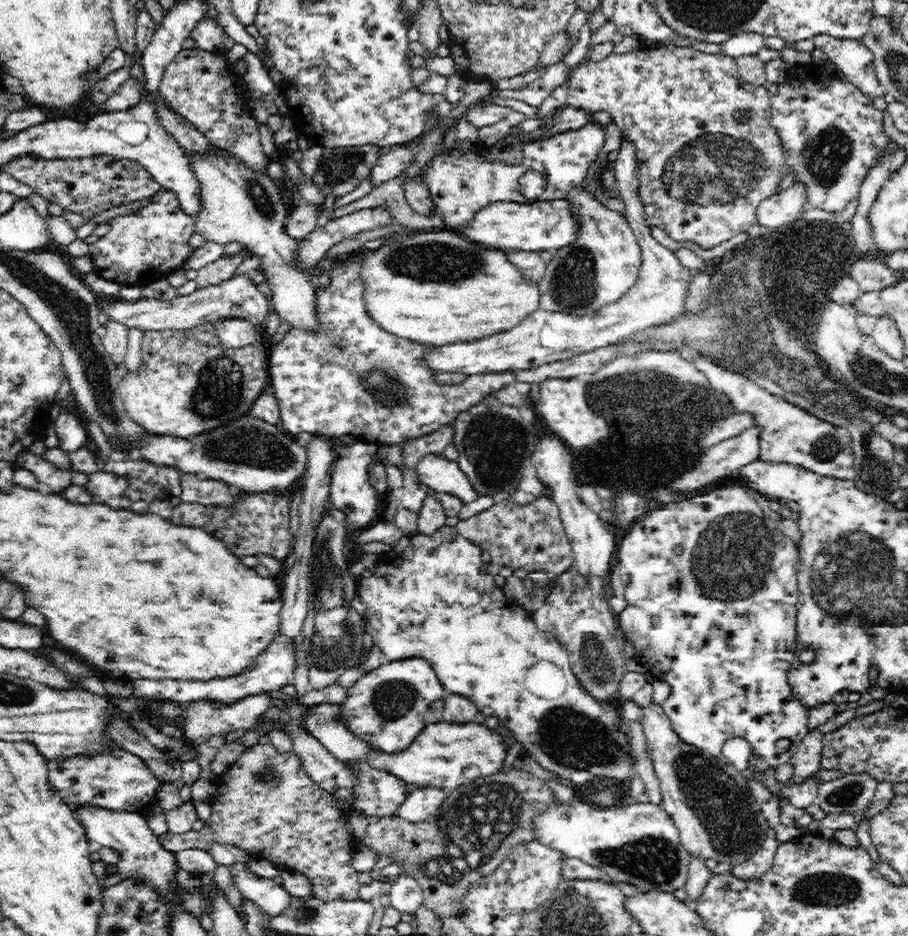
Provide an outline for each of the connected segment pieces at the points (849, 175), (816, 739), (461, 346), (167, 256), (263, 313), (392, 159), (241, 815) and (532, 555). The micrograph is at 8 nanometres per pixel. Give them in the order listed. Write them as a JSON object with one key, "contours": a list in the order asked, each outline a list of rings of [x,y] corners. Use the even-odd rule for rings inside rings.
{"contours":[[[[790,80],[792,86],[782,86],[782,82],[767,82],[763,85],[771,93],[772,98],[772,119],[771,125],[775,128],[779,135],[781,146],[784,150],[785,174],[794,174],[794,185],[796,187],[804,187],[805,201],[808,206],[813,209],[820,209],[830,213],[840,213],[853,198],[858,198],[860,189],[863,186],[865,178],[868,176],[872,167],[880,162],[890,144],[891,140],[884,130],[883,112],[874,108],[873,101],[862,95],[862,92],[848,83],[846,80],[830,80],[830,82],[814,82],[814,84],[804,84],[798,86],[796,80]]],[[[818,728],[809,731],[798,746],[796,754],[791,758],[790,763],[794,767],[794,772],[790,783],[794,787],[801,787],[808,779],[816,776],[816,773],[822,770],[823,735]]],[[[623,141],[617,161],[613,164],[613,170],[616,194],[626,205],[624,215],[633,228],[643,253],[638,278],[623,296],[584,315],[553,313],[538,309],[530,312],[512,328],[481,337],[480,340],[428,345],[425,352],[421,354],[420,363],[424,363],[424,367],[428,367],[435,373],[454,372],[467,376],[482,374],[482,372],[490,374],[490,372],[536,368],[540,364],[569,360],[572,356],[616,344],[619,340],[634,335],[635,332],[651,327],[652,324],[662,324],[664,320],[672,320],[676,312],[683,310],[684,294],[692,270],[678,261],[674,250],[666,249],[652,236],[652,228],[648,225],[646,207],[640,194],[639,164],[632,144]]],[[[170,189],[157,192],[152,199],[137,212],[116,216],[109,223],[109,231],[89,246],[89,254],[94,264],[94,270],[106,278],[122,286],[142,287],[152,285],[159,280],[166,279],[170,272],[186,268],[188,259],[195,254],[196,248],[191,243],[194,236],[196,222],[194,216],[184,209],[179,196]]],[[[237,272],[230,280],[226,282],[221,282],[216,286],[209,286],[208,288],[196,289],[191,295],[186,295],[185,297],[177,296],[171,301],[158,301],[154,298],[152,299],[140,299],[135,302],[126,301],[102,301],[101,306],[107,311],[110,319],[117,320],[128,327],[137,327],[143,331],[156,331],[156,330],[180,330],[196,325],[220,320],[222,318],[244,318],[253,322],[254,324],[262,324],[266,322],[268,318],[269,311],[272,309],[271,299],[266,291],[264,284],[260,284],[262,281],[261,272]]],[[[410,144],[395,145],[390,152],[379,157],[370,176],[375,186],[388,180],[398,180],[400,174],[406,172],[415,161],[413,150]]],[[[256,743],[249,746],[245,753],[221,776],[217,786],[217,799],[212,804],[212,816],[199,832],[174,834],[169,831],[160,837],[164,848],[172,852],[184,848],[208,848],[210,842],[228,842],[249,852],[254,858],[264,858],[264,861],[273,862],[281,869],[296,870],[305,874],[313,884],[313,894],[330,900],[343,898],[344,900],[360,899],[359,872],[354,870],[348,860],[353,851],[354,842],[349,839],[345,828],[346,814],[341,814],[334,808],[326,808],[320,802],[326,798],[324,790],[303,769],[302,761],[294,751],[280,752],[274,744]]],[[[506,497],[476,516],[460,519],[455,527],[462,536],[468,537],[480,549],[488,551],[492,557],[491,562],[501,567],[512,568],[514,571],[524,570],[528,574],[542,572],[552,578],[559,578],[573,571],[575,559],[572,545],[569,543],[559,506],[552,499],[535,499],[529,505],[521,507]]]]}

